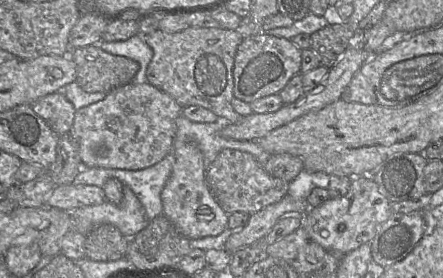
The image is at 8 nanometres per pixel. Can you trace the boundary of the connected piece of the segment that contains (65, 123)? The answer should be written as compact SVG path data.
M63 93L48 94L31 106L57 135L69 133L76 109Z

